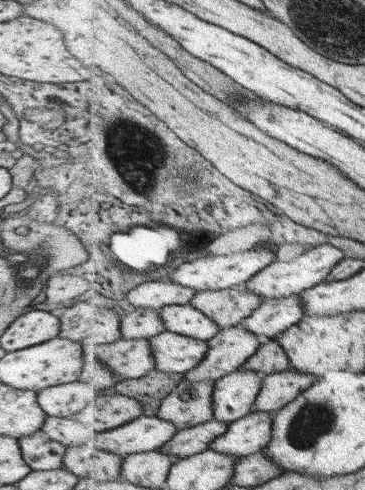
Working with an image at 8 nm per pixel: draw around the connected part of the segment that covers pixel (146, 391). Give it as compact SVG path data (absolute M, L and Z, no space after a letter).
M156 369L142 379L122 379L113 389L104 393L124 394L140 401L147 416L158 416L162 400L170 395L178 383L185 379L184 374L162 373Z

